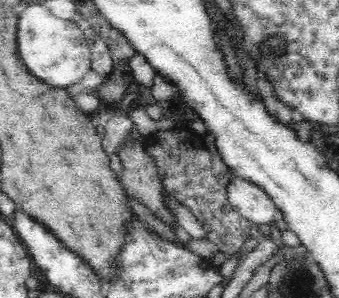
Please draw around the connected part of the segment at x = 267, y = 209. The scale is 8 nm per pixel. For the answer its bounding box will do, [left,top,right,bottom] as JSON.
[227,178,276,225]

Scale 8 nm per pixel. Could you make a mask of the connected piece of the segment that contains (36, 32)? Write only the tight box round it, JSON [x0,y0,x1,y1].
[16,4,91,88]

